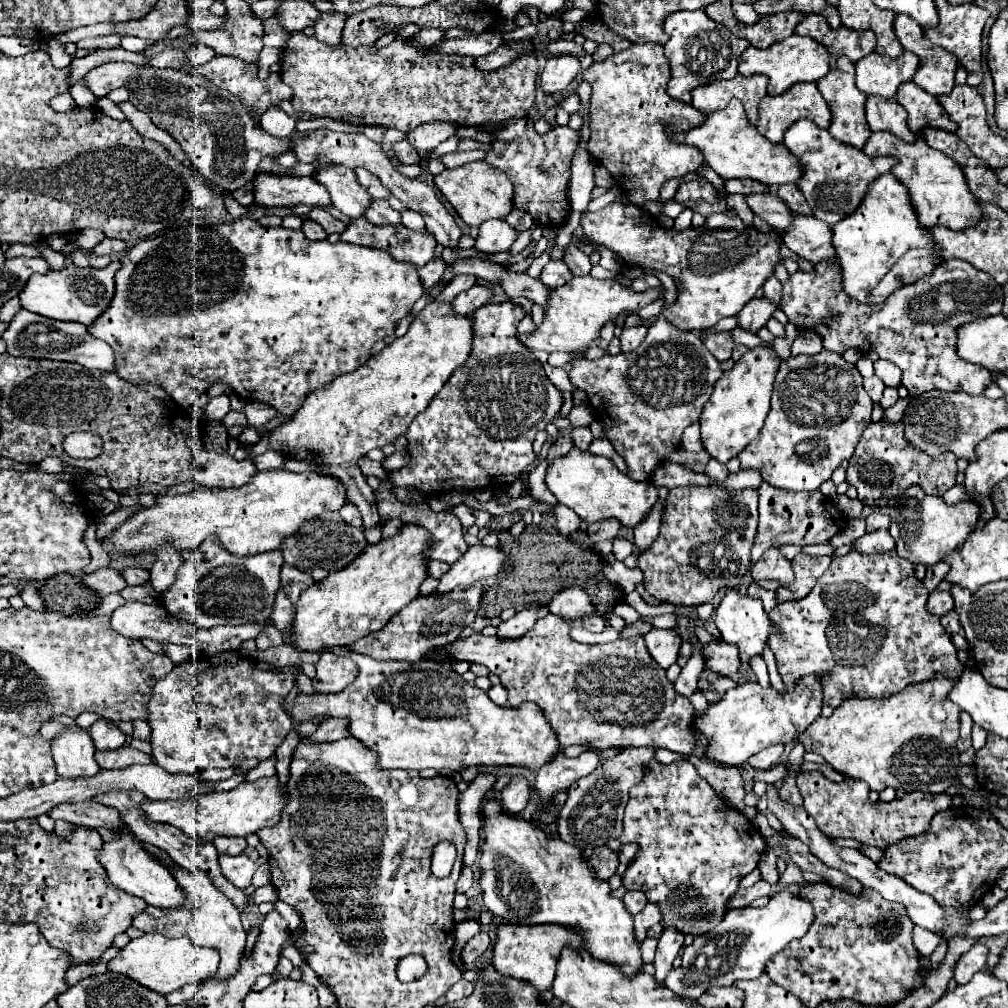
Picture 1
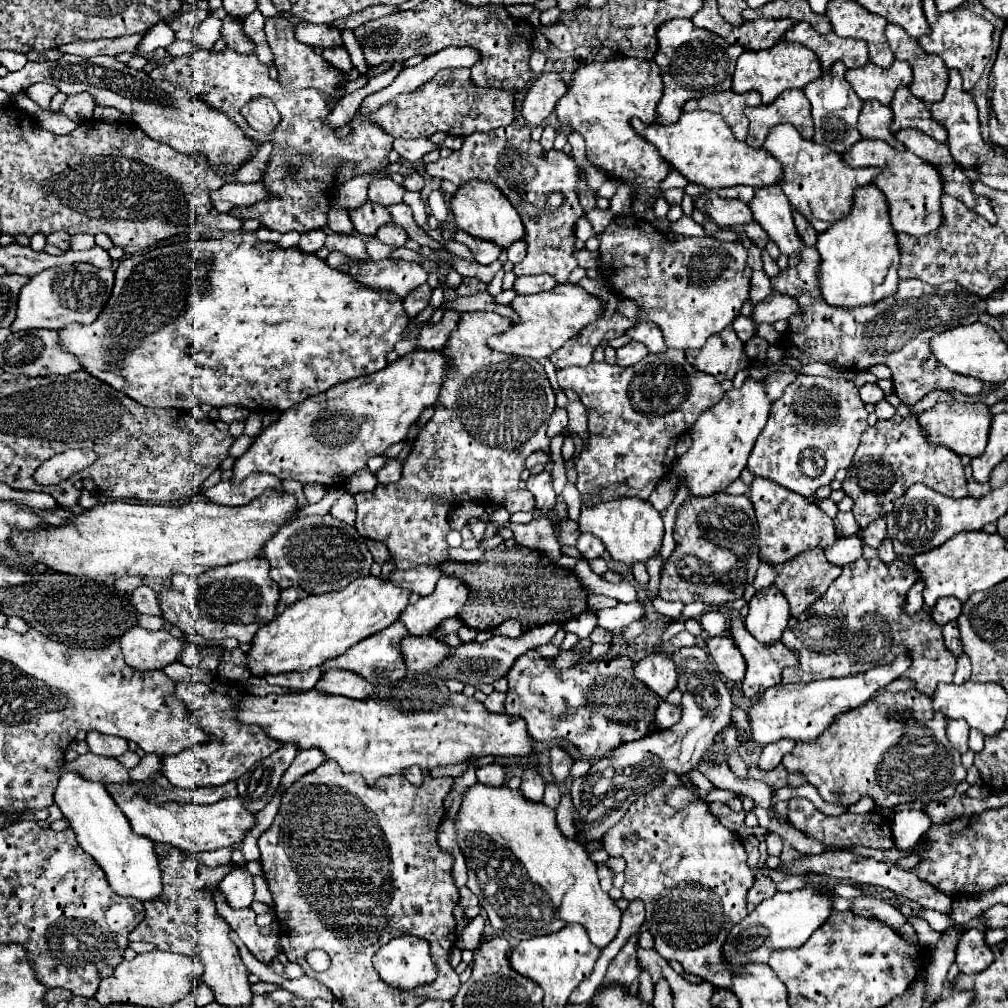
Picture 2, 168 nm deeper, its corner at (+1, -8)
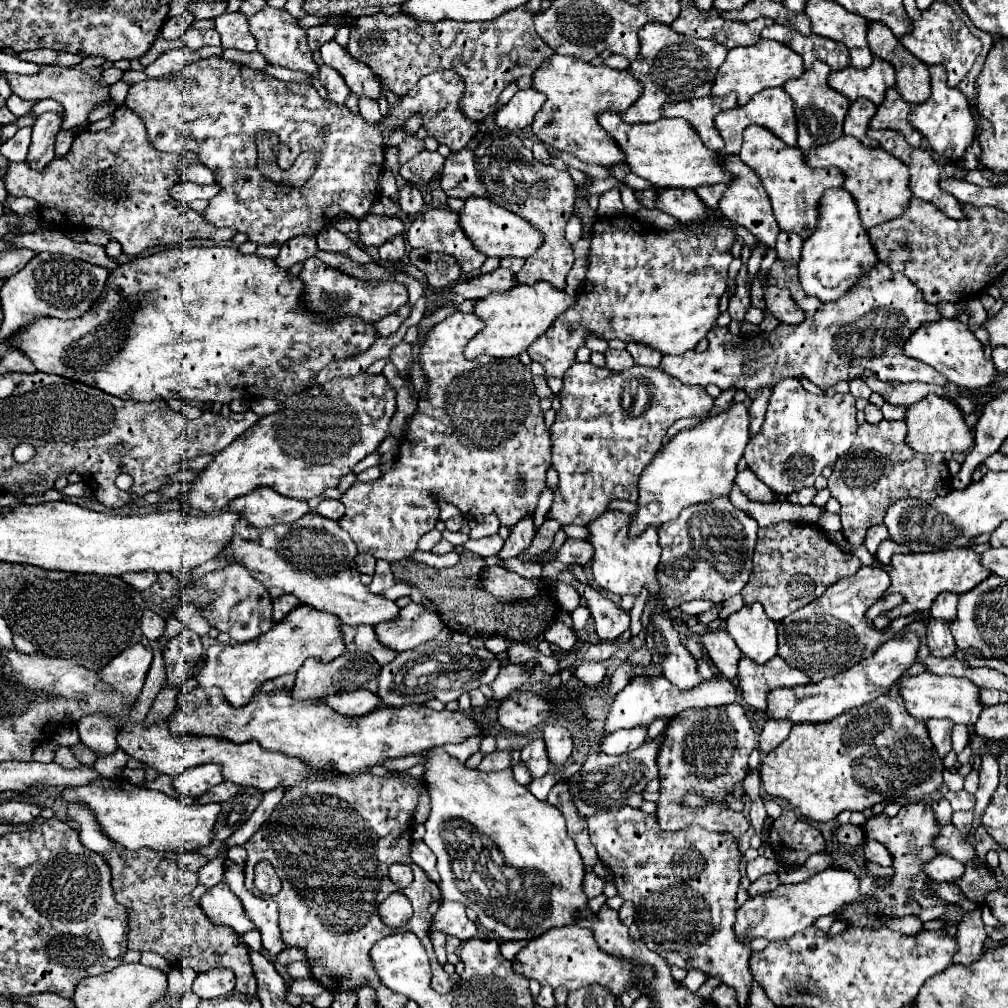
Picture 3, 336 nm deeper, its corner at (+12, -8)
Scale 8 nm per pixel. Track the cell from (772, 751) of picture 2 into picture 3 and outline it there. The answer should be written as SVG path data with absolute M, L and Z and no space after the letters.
M768 720L760 732L760 750L772 752L790 734L790 728L790 720Z

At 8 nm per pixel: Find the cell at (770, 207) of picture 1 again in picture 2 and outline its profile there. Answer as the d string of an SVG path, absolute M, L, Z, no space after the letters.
M715 192L699 196L695 200L695 208L699 208L701 212L707 212L711 220L719 226L739 226L739 224L755 222L751 216L749 204L743 204L739 200L725 200Z

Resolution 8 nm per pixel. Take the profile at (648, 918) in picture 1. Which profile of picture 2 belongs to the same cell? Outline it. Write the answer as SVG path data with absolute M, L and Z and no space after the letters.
M639 934L631 936L631 940L627 940L627 944L613 958L603 978L603 984L619 982L623 986L629 986L639 976L639 964L635 964L635 948L639 948Z

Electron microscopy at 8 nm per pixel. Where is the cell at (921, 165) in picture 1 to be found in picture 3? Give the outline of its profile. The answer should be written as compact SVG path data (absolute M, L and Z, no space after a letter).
M840 136L840 140L836 140L832 144L824 144L820 148L810 148L808 152L804 152L804 158L806 158L804 162L808 162L814 168L834 166L844 174L842 186L856 200L860 222L864 224L866 230L872 226L878 226L886 220L900 218L912 198L912 194L908 190L908 176L910 176L908 166L904 162L896 160L896 156L884 152L882 148L866 148L852 136Z

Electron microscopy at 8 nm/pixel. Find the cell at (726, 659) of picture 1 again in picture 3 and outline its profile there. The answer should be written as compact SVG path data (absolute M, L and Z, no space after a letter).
M712 630L706 636L702 636L702 644L720 670L720 674L728 680L734 680L738 676L738 660L742 658L740 650L736 648L736 642L728 636L726 630Z

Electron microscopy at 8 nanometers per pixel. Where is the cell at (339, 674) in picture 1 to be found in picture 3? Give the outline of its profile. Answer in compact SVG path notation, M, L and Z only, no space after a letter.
M364 690L340 692L334 696L328 696L326 702L334 712L338 712L340 716L348 716L348 718L366 716L368 712L374 712L380 706L378 696L372 692L364 692Z

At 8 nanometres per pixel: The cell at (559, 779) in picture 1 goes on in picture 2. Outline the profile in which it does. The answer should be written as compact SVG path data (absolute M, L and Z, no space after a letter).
M551 748L551 762L549 762L549 770L551 776L557 784L565 782L565 778L569 776L569 768L573 766L573 760L567 752L563 752L561 748Z

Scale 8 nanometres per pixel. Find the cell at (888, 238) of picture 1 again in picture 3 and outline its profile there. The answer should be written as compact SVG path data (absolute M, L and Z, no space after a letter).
M830 188L828 192L824 192L824 196L820 198L818 228L812 232L812 236L808 240L804 240L802 258L798 262L798 276L800 276L800 284L802 284L804 292L810 294L810 296L820 298L822 302L834 302L858 282L862 272L872 270L876 266L876 262L878 262L876 252L872 250L872 244L868 240L868 232L860 224L858 208L856 208L854 198L844 188Z

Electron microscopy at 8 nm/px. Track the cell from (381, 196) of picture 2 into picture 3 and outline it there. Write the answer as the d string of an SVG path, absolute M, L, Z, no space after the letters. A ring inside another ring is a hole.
M210 56L182 68L180 78L176 80L148 78L130 86L126 106L144 120L148 142L156 150L170 154L196 152L200 156L200 162L204 162L214 172L216 184L220 186L220 194L210 200L202 216L218 228L228 226L244 232L250 242L282 246L294 236L316 236L320 230L328 228L338 214L350 214L354 218L366 216L370 206L380 196L378 176L384 164L384 142L378 128L370 126L362 116L352 114L346 106L340 108L328 100L322 100L318 90L306 82L282 82L244 64L222 60L220 56ZM322 126L330 128L326 136L318 134ZM258 134L278 136L276 164L282 170L290 168L300 152L312 148L322 150L322 160L314 176L302 188L266 178L256 164Z

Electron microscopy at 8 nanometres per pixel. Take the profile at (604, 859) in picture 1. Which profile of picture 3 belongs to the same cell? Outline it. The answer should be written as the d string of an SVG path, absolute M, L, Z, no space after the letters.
M586 872L584 880L582 880L582 890L584 890L586 898L590 900L590 898L602 894L602 890L604 890L604 880L602 880L600 876L596 876L594 872Z

